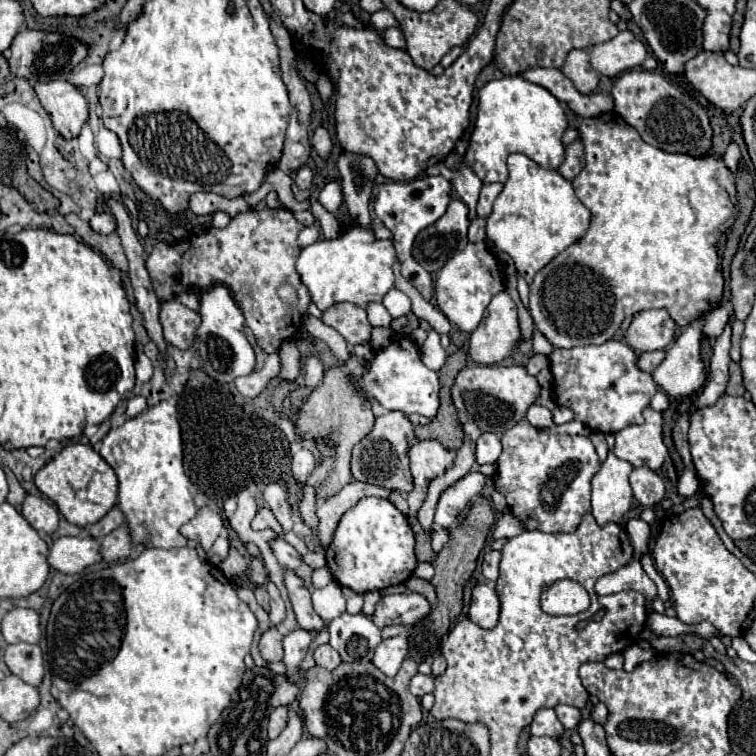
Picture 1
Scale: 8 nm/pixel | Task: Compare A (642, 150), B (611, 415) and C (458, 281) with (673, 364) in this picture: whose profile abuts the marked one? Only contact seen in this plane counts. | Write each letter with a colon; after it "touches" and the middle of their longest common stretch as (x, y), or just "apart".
A: touches (690, 324)
B: touches (654, 381)
C: apart

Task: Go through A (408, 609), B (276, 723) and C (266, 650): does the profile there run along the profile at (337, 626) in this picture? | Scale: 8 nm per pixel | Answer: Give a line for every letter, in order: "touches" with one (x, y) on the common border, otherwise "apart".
A: touches (374, 623)
B: apart
C: apart

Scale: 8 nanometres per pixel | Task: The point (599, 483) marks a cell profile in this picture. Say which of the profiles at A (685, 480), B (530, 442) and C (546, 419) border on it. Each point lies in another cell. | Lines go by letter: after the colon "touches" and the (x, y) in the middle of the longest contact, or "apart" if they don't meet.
A: apart
B: touches (591, 486)
C: apart

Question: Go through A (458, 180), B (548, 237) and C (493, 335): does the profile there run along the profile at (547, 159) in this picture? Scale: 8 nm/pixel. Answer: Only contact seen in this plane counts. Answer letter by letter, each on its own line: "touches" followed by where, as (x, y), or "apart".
A: touches (473, 171)
B: touches (526, 156)
C: apart

